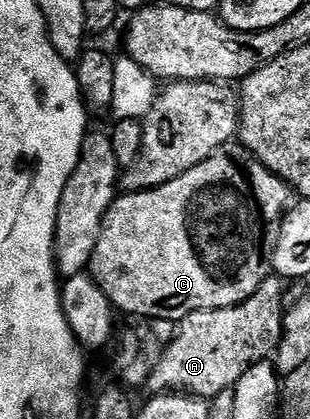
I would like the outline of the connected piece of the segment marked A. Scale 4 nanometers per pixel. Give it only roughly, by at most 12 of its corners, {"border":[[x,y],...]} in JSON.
{"border":[[271,274],[243,303],[180,321],[150,393],[212,398],[277,351],[287,311]]}

